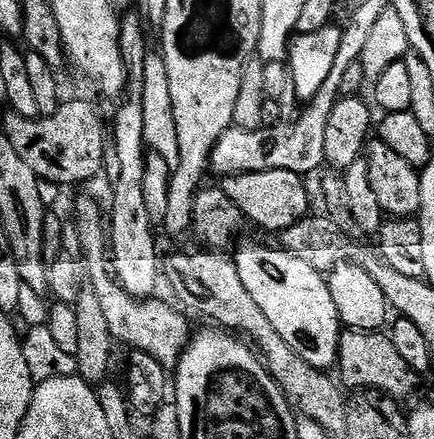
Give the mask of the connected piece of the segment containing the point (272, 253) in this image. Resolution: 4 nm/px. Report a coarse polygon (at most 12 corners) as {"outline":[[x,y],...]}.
{"outline":[[245,243],[239,277],[307,361],[338,362],[328,278],[280,246]]}

